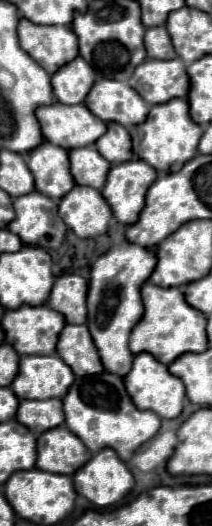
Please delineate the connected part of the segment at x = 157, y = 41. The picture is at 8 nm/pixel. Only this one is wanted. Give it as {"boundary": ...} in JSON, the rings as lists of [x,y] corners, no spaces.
{"boundary":[[[164,26],[146,28],[144,44],[146,44],[146,54],[148,54],[148,58],[156,58],[156,60],[172,60],[172,58],[176,56],[174,46],[172,46],[170,36],[168,36],[168,30],[166,30]]]}

